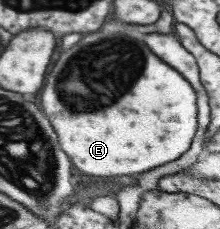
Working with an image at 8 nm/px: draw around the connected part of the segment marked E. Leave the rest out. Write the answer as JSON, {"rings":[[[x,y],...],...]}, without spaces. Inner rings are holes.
{"rings":[[[122,30],[85,33],[75,47],[69,48],[55,62],[46,79],[47,89],[43,89],[41,97],[43,111],[51,117],[71,161],[89,175],[117,177],[151,171],[185,155],[197,135],[195,89],[184,75],[155,54],[142,36]]]}

